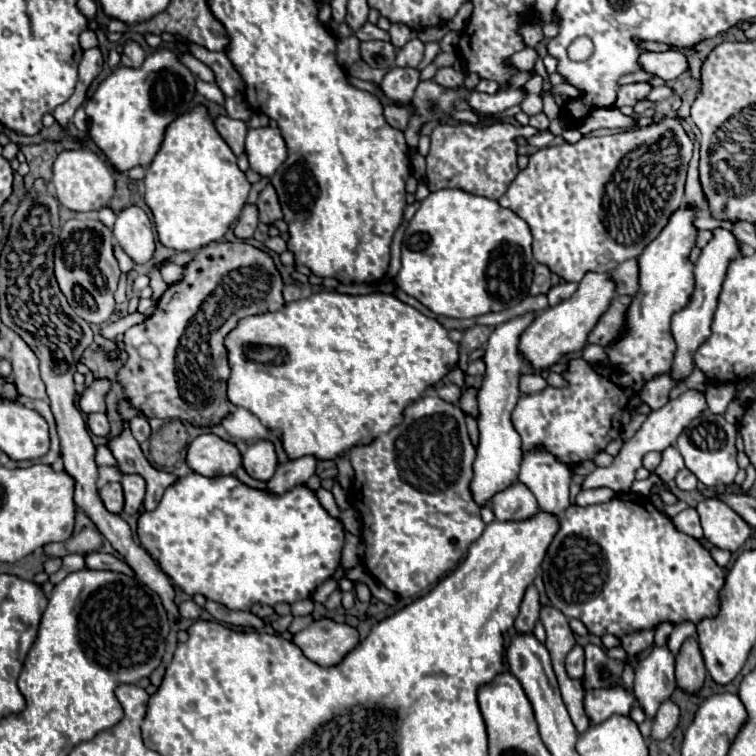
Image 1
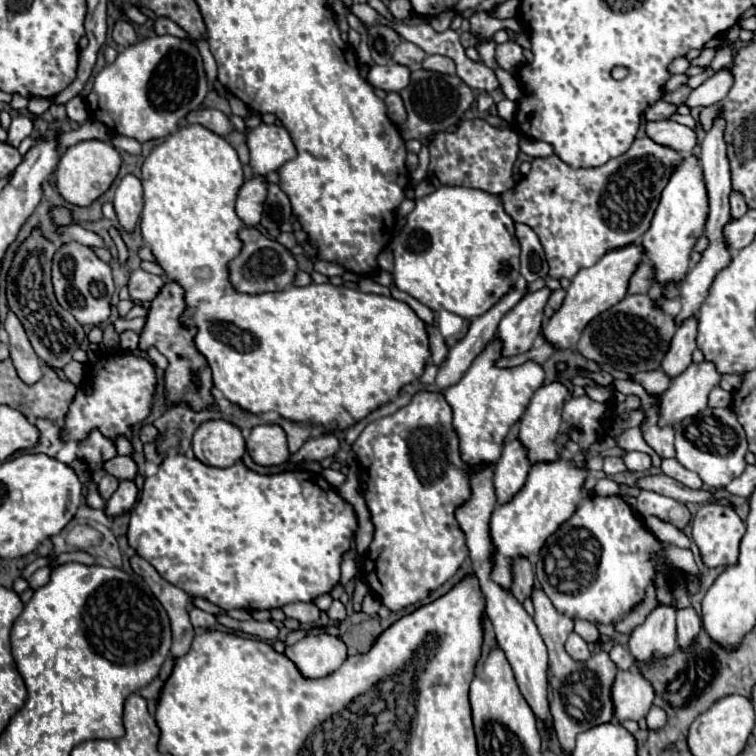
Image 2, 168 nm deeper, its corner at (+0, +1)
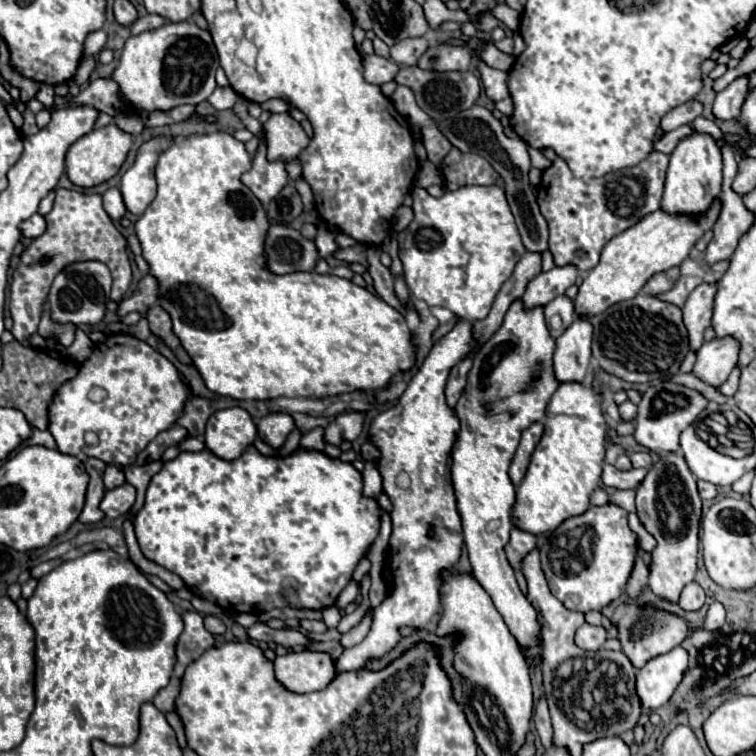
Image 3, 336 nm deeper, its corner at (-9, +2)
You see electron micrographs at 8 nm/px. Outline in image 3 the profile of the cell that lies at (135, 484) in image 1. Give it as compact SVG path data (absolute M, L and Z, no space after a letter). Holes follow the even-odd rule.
M125 482L123 486L105 492L101 500L101 510L105 512L107 518L119 518L129 512L133 502L135 502L135 488Z

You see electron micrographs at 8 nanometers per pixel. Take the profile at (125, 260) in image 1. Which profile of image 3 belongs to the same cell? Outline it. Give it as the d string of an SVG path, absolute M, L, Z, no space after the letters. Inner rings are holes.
M33 214L29 220L19 224L23 238L37 238L45 232L45 218L41 214Z

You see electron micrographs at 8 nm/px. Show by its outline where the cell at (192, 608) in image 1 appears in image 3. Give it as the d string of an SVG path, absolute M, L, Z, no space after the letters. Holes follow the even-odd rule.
M205 616L205 628L207 628L211 634L215 634L215 636L225 634L225 630L227 630L227 626L223 624L223 620L221 620L221 618L215 618L215 616Z

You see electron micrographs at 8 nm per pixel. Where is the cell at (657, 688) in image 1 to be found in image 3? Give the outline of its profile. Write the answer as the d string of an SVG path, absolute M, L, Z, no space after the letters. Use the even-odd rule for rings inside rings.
M665 452L649 468L645 480L635 488L637 516L645 530L657 540L657 546L649 552L649 588L671 602L679 600L685 584L695 578L697 572L697 532L701 522L701 496L697 492L697 478L689 472L681 452Z

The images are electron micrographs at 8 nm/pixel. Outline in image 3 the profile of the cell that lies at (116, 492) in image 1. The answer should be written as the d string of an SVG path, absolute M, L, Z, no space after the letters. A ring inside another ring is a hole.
M107 466L105 474L103 474L103 482L105 482L105 488L111 490L111 488L117 488L121 484L125 484L125 474L121 468L117 466Z

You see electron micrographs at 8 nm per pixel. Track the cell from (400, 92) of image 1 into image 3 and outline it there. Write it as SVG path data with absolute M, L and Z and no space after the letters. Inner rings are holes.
M371 54L371 56L365 56L363 58L363 66L365 66L365 80L371 82L371 84L385 84L389 80L395 78L397 74L397 64L393 60L387 60L387 58L381 58L377 54Z

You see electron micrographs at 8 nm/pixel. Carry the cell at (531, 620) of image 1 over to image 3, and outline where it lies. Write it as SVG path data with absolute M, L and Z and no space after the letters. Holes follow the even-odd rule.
M513 526L511 538L509 538L509 542L505 544L505 554L507 554L509 564L511 564L513 568L519 568L523 556L525 556L529 550L533 550L535 544L537 544L537 538L535 538L533 534L529 534L529 532L525 532L525 530Z

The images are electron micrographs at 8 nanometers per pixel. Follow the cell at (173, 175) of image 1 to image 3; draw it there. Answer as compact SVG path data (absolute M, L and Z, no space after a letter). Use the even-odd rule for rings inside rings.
M227 132L203 134L203 136L187 136L183 140L173 142L161 156L155 166L157 178L157 196L135 222L135 234L141 242L143 258L149 264L149 274L159 284L157 304L169 312L173 322L173 334L181 340L181 346L189 354L193 366L201 374L205 386L221 396L231 396L235 400L267 400L267 398L281 398L281 396L329 396L329 394L345 394L353 390L367 390L373 392L377 388L385 388L389 378L395 372L409 370L415 360L415 348L411 344L411 332L403 314L395 308L385 304L379 296L373 296L369 290L355 286L351 280L333 276L333 274L317 274L317 272L291 272L285 276L277 276L265 268L265 236L269 230L269 218L265 206L241 184L241 174L251 168L251 158L245 150L245 144L235 140Z

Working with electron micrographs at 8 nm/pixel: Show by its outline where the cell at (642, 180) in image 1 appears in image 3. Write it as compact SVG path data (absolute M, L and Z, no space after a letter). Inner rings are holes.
M661 152L649 154L643 162L639 162L633 168L625 168L619 172L611 172L601 178L591 178L591 180L581 180L575 178L565 160L555 158L553 164L543 172L543 180L537 186L539 190L539 208L541 214L545 216L549 224L549 250L553 252L555 264L565 266L565 264L575 264L579 270L591 270L597 266L599 256L603 246L623 230L631 228L637 224L645 214L657 210L661 206L661 194L663 194L663 184L665 184L665 172L667 172L669 156Z

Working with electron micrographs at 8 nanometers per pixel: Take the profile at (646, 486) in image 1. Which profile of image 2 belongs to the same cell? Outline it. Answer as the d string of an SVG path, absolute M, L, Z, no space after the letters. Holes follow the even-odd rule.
M640 426L629 428L619 436L615 436L617 446L624 452L641 451L651 456L652 464L655 467L660 467L661 459L657 453L645 442Z

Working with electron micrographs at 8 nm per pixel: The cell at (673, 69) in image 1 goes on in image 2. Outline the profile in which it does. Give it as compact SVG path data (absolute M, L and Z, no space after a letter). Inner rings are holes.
M717 47L707 50L702 50L700 56L690 62L691 65L702 66L702 67L708 66L716 56L717 50L718 50Z

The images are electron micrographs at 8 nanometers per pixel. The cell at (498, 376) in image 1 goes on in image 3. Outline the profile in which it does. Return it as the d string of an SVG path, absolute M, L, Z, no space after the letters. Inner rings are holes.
M573 264L565 266L553 266L549 272L539 272L529 284L523 294L523 302L533 308L533 306L545 306L553 298L565 294L569 286L575 284L579 270L573 268Z

